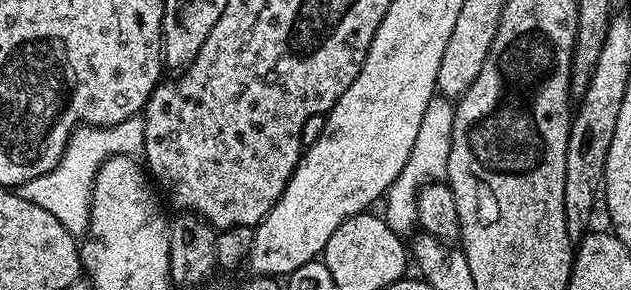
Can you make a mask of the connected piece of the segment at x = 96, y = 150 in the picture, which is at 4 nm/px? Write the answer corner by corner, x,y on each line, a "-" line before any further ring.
139,115
126,118
117,124
109,124
107,128
80,126
68,140
66,150
54,166
46,174
28,180
19,185
22,198
34,202
34,206
42,206
46,214
54,214
71,236
80,238
87,233
90,206
92,205
92,188
96,184
98,170
111,156
135,157
144,150
144,121

